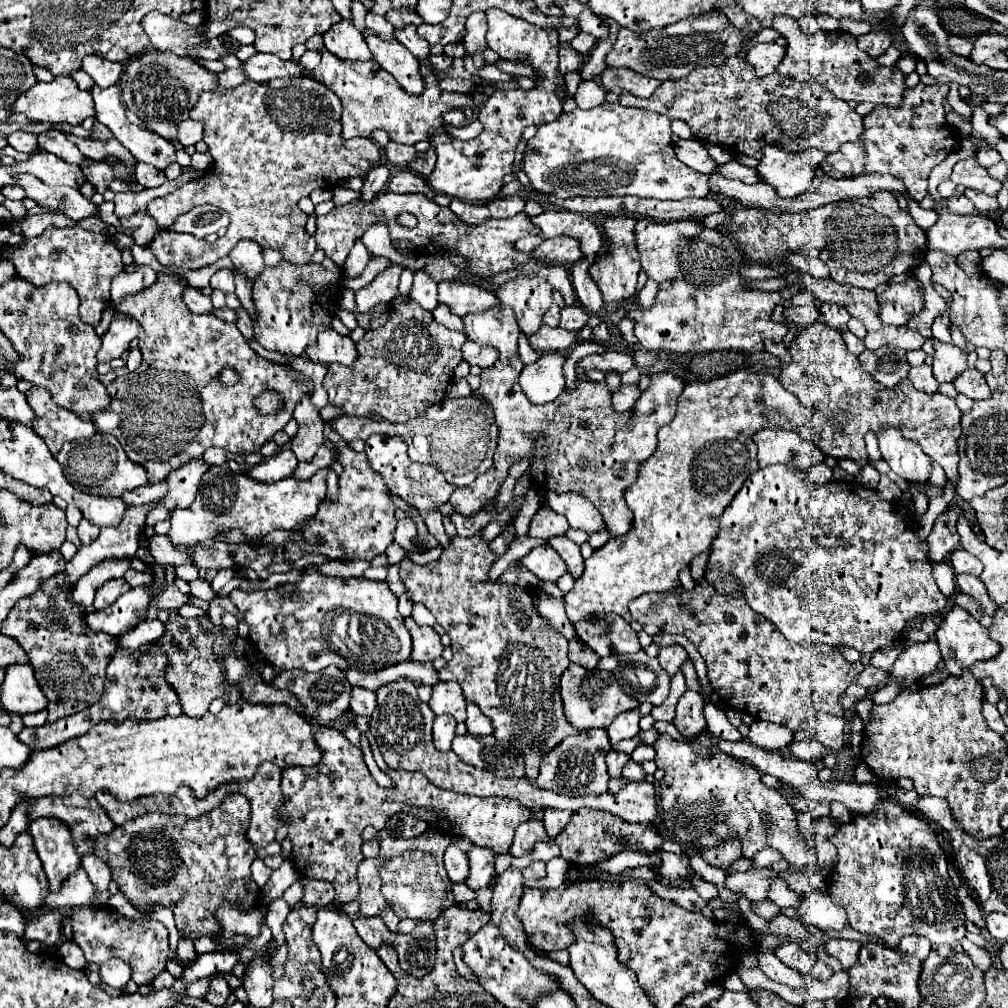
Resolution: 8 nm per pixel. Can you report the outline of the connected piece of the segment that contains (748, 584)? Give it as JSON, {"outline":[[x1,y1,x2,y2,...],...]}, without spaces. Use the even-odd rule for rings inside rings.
{"outline":[[773,465,773,467,767,467,767,469,759,469,759,471,749,475,749,479,743,483,741,491,735,495,735,499,729,503,729,507,721,515,721,527,719,527,717,537,711,543,711,553,709,553,709,561,707,561,707,567,705,567,705,579,709,579,707,583,713,585,719,595,731,595,731,597,743,595,753,611,757,611,759,615,773,621,775,627,785,635,785,639,789,639,793,643,829,645,833,649,853,647,853,649,861,651,863,655,871,657,883,645,901,639,905,627,917,615,943,611,945,603,947,603,947,597,939,591,939,587,933,579,933,567,927,559,927,545,919,543,917,537,915,537,915,529,917,529,915,519,909,517,909,521,905,521,897,515,895,509,897,509,895,503,889,503,889,501,881,499,875,489,865,487,863,483,857,483,857,481,849,481,849,479,835,481,833,479,833,481,827,481,823,485,817,485,807,477,807,473,789,471,789,467],[729,575,735,577,741,587,737,583,729,581,727,579]]}

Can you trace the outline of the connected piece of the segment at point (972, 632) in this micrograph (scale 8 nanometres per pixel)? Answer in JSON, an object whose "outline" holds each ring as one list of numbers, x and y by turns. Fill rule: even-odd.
{"outline":[[951,607,951,611,947,611,947,615,943,617,943,623,939,625,939,629,935,633,935,639,941,649,945,669,951,675,961,675,961,671,967,669,969,665,973,665,977,661,985,661,985,659,997,655,997,651,999,651,997,643,993,643,993,639,989,639,987,629,983,625,979,625,979,621,961,607]]}

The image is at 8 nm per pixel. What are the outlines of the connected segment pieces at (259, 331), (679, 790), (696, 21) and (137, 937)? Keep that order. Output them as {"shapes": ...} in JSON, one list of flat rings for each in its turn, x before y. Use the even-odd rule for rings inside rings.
{"shapes":[[[323,259,321,265,309,263,293,267,281,263,279,267,267,267,259,279,255,279,254,300,257,303,257,319,253,321,255,339,269,351,287,355,303,355,303,351,317,341,317,335,331,327,331,295,337,299,337,279,343,273,331,259]],[[701,731,695,739,701,747,709,749,707,757,701,757,689,741,677,741,671,735,657,735,657,741,653,743,655,749,655,765,665,771,665,777,659,781,659,805,661,805,661,827,663,835,675,839,681,849,689,855,693,851,701,849,713,849,719,843,727,839,739,839,743,843,743,855,755,857,757,851,763,847,773,847,777,851,783,851,783,855,789,859,789,863,795,863,795,869,801,869,809,863,815,863,815,851,807,847,799,833,799,825,795,819,795,811,787,803,787,799,777,791,761,783,761,773,725,751,721,751,717,745,713,745,713,733]],[[699,15,689,17,673,27,665,27,661,31,649,31,645,39,633,37,633,31,621,27,613,49,607,53,607,67,629,67,637,73,655,77,659,81,665,79,681,79,689,75,689,71,707,65,721,65,729,55,737,55,741,51,741,43,749,39,749,35,741,35,729,27,723,15]],[[81,907,73,909,73,941,81,945,88,964,101,964,112,957,119,957,125,963,133,965,133,981,137,985,147,985,161,971,165,971,165,963,169,959,169,933,163,923,147,921,133,923,111,907,97,907,97,911,81,911]]]}

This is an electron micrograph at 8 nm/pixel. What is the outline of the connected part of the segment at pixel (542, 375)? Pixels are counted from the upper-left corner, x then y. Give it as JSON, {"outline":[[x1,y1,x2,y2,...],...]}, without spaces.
{"outline":[[551,351,547,355,541,355,537,363,527,365,521,373,521,387,531,403,549,403,557,395,561,395,565,387,563,377,563,363,567,359,567,353,563,351]]}

